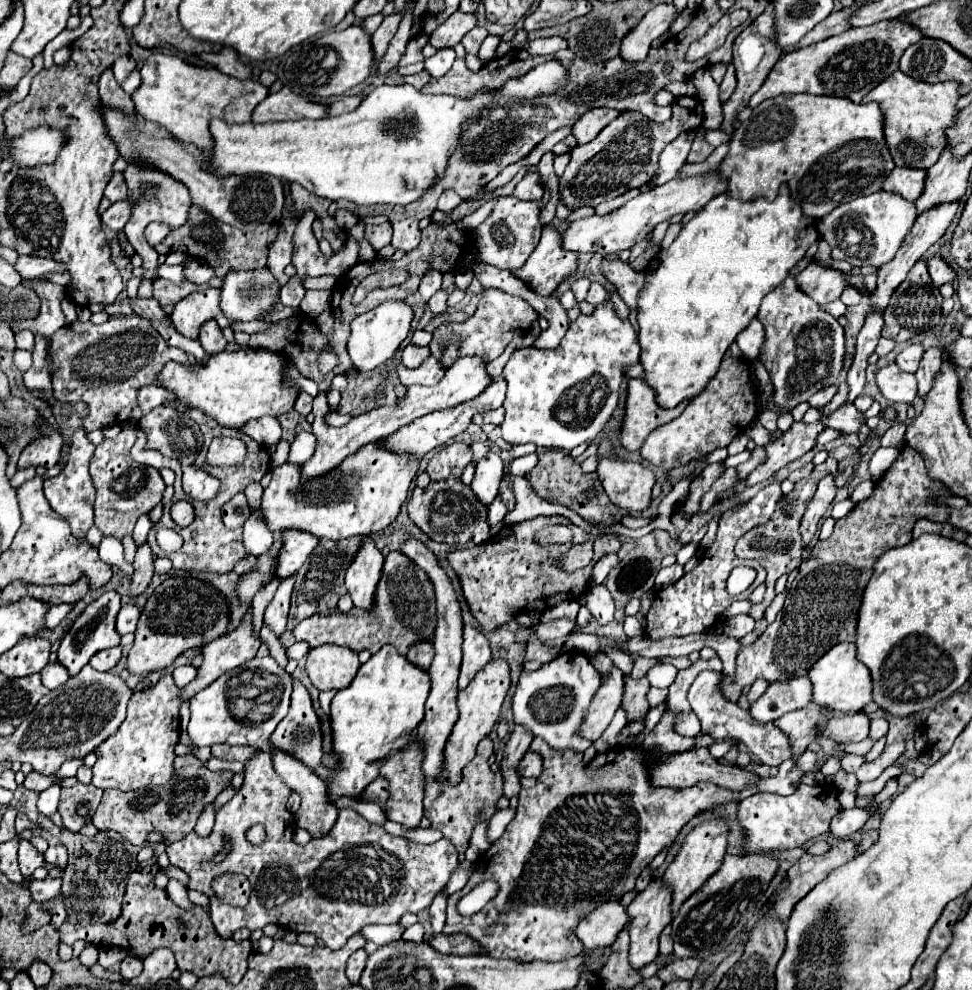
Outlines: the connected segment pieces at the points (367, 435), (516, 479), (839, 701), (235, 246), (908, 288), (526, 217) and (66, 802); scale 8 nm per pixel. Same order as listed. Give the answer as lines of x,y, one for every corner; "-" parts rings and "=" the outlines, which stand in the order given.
464,356
464,358
458,358
454,362
454,366
450,366
446,370
444,378
436,386
432,386
432,388
410,386
408,396
402,402
398,402
396,406
378,406
366,414
354,416
346,426
340,426
340,428
330,428
324,422
324,414
328,410
328,404
314,404
312,412
316,418
312,422
312,430
318,436
318,446
316,446
316,454
306,462
306,466
302,466
302,482
306,482
306,478
318,478
322,474
328,474
328,470
334,470
334,466
340,466
340,462
346,460
346,456
354,454
354,450
360,450
362,446
392,434
400,426
410,424
412,420
424,416
424,414
454,408
462,402
468,402
470,398
478,396
488,384
490,384
490,378
486,374
486,364
478,356
=
506,474
504,476
504,482
512,488
514,492
514,498
516,498
516,506
512,512
506,514
506,522
520,522
520,520
528,520
528,518
534,518
534,516
552,516
552,514
562,514
566,516
568,520
576,522
578,526
582,526
586,532
590,532
590,526
588,522
584,522
576,512
564,508
564,506
558,506
558,504
550,504
548,500
536,496
530,488
530,484
526,482
526,478
522,476
514,476
514,474
=
842,642
832,646
808,672
808,678
814,686
814,702
820,706
830,706
838,712
854,714
860,712
866,704
872,702
872,678
870,670
856,660
856,646
850,642
=
198,206
190,208
190,218
184,226
178,230
172,230
158,246
158,254
168,254
172,250
180,250
190,258
200,258
208,266
214,268
216,276
222,278
230,270
252,270
252,268
264,268
266,256
268,256
268,244
276,238
276,224
262,224
254,232
240,232
236,228
230,228
218,220
214,220
210,214
200,210
=
918,260
912,270
908,272
906,280
894,290
888,308
884,310
884,328
882,328
882,336
890,338
894,342
908,342
914,336
918,336
920,332
926,332
930,328
934,328
942,318
942,296
938,292
938,288
932,284
926,262
=
504,196
494,206
490,218
472,230
472,236
484,264
500,270
518,270
518,266
522,266
522,262
534,252
534,246
538,246
540,232
540,206
536,202
522,202
514,196
=
76,782
72,788
62,788
58,812
62,816
64,828
68,828
70,832
80,832
80,828
94,816
100,798
102,790
98,790
94,784

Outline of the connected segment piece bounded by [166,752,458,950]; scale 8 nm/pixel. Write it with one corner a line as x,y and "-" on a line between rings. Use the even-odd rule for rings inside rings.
260,752
252,760
246,762
244,770
244,784
234,794
234,798
224,804
216,812
216,824
212,828
212,834
208,838
196,838
194,832
190,832
186,838
168,844
166,854
170,858
170,864
176,868
182,868
190,876
190,888
200,890
206,896
210,896
210,910
212,910
212,922
222,934
222,938
230,938
240,928
264,928
266,924
276,924
286,930
294,932
310,932
316,938
322,938
324,944
332,950
342,948
350,936
360,932
366,924
396,924
402,914
412,912
418,914
420,910
428,908
434,900
434,894
438,894
446,882
450,880
452,872
458,868
458,852
454,846
442,838
434,844
416,844
406,838
394,838
380,826
366,826
366,818
362,818
352,808
344,808
338,814
338,822
326,834
324,838
316,838
316,842
308,842
306,846
300,846
293,842
292,837
295,823
290,822
290,812
286,808
286,800
290,796
290,788
282,782
282,778
276,774
270,754
-
252,824
264,824
266,826
266,842
262,846
252,846
246,840
246,830
-
230,844
230,850
226,852
226,858
218,864
212,862
212,858
222,852
222,848
-
224,872
240,872
244,874
252,884
250,902
246,908
234,908
220,900
216,900
210,882
214,876

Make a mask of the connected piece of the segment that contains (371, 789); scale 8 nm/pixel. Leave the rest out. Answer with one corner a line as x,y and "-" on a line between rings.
380,776
374,782
370,782
366,786
366,790
360,794
360,800
376,802
382,808
384,814
386,814
386,798
388,798
388,794
386,794
386,780
380,778

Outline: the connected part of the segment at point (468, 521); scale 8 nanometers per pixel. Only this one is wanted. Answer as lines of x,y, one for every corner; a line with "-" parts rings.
448,478
442,482
430,482
426,488
414,488
408,500
408,514
422,532
432,540
450,546
476,546
490,540
490,530
486,524
488,510
476,500
470,486
464,486
458,478

